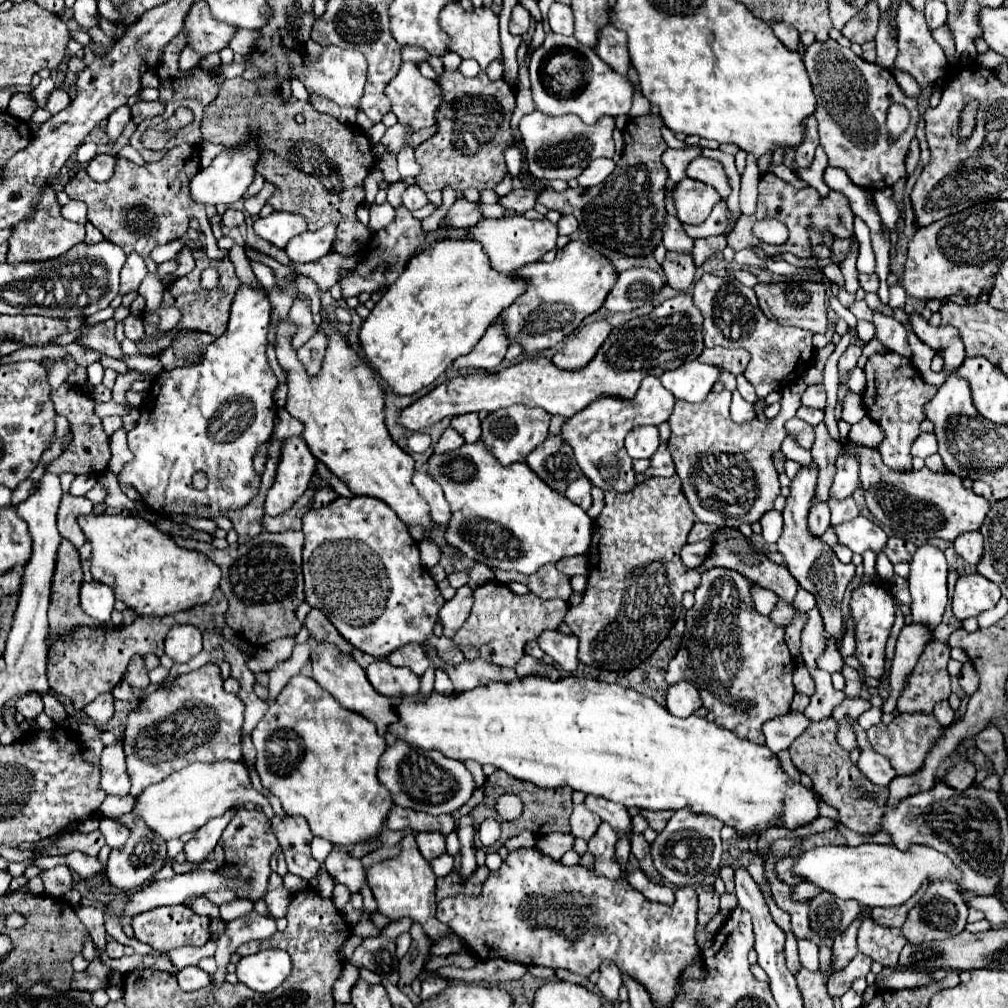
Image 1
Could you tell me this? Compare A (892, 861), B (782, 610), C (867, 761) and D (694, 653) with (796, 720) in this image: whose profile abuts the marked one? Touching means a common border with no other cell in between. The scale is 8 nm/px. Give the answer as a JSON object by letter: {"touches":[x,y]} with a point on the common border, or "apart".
{"A":"apart","B":"apart","C":"apart","D":{"touches":[769,720]}}

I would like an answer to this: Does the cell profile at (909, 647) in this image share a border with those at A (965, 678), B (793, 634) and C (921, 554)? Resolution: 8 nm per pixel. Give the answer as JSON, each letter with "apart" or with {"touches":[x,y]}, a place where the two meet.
{"A":"apart","B":"apart","C":{"touches":[924,624]}}

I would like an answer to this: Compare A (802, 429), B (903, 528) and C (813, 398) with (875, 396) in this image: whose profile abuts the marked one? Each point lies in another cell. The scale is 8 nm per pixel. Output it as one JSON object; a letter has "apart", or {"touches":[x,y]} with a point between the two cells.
{"A":"apart","B":{"touches":[891,468]},"C":"apart"}

